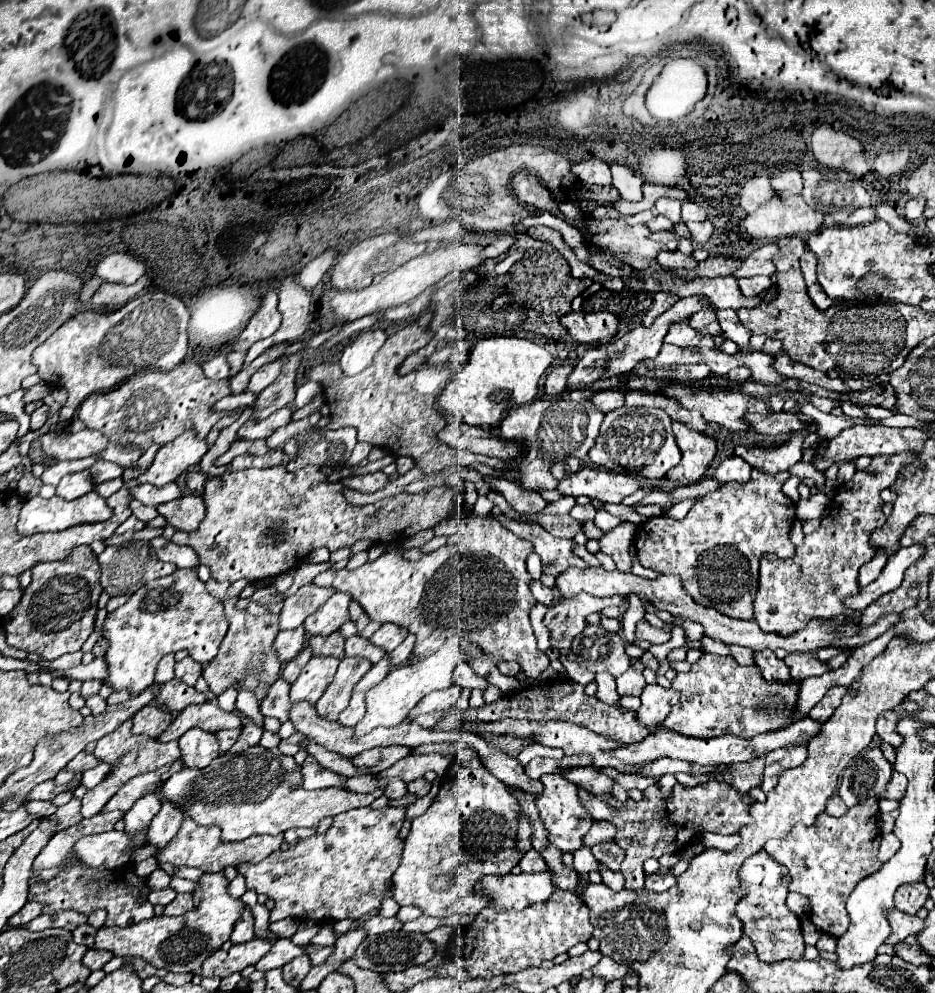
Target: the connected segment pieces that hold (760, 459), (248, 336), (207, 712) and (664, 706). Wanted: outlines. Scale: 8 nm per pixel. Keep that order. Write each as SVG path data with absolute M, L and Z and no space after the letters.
M791 434L791 440L787 444L779 446L779 448L767 448L767 450L737 446L733 450L733 454L743 458L755 470L761 470L765 474L777 474L777 472L789 470L793 464L801 460L803 438L805 438L805 434Z
M269 290L263 300L259 310L253 314L249 326L241 332L241 336L233 342L233 350L243 350L247 352L251 344L255 344L261 338L267 338L271 334L277 332L277 328L281 326L281 314L277 310L277 292Z
M205 702L205 704L189 704L183 712L177 714L177 718L171 722L171 726L159 736L159 742L179 740L183 732L191 728L201 728L205 732L219 732L227 728L241 728L241 718L237 712L225 712L217 706L217 702Z
M647 684L641 694L641 706L635 712L637 722L641 722L649 734L653 734L669 716L673 704L679 702L679 694L667 690L659 684Z

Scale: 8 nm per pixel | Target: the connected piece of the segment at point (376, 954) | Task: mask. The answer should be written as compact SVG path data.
M399 930L395 934L367 936L355 952L355 964L379 974L401 972L409 966L429 962L433 954L433 942L429 942L425 934Z

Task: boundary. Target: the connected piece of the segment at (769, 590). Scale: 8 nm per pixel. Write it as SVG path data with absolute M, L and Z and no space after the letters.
M915 452L875 456L869 468L857 472L835 492L835 510L821 520L819 530L805 536L805 542L795 548L793 558L783 560L775 554L761 556L759 590L753 600L761 630L787 636L807 626L811 618L849 614L843 600L859 594L859 568L875 556L875 550L869 544L871 532L885 524L885 514L881 512L883 500L879 494L895 484L899 470L911 458L915 458Z

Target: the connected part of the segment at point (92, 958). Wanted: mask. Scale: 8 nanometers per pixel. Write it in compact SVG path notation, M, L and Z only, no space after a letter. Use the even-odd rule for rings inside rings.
M91 948L85 956L83 956L83 964L89 968L89 970L99 970L103 968L103 964L107 964L109 960L113 958L113 954L107 954L107 952L99 952L95 948Z

